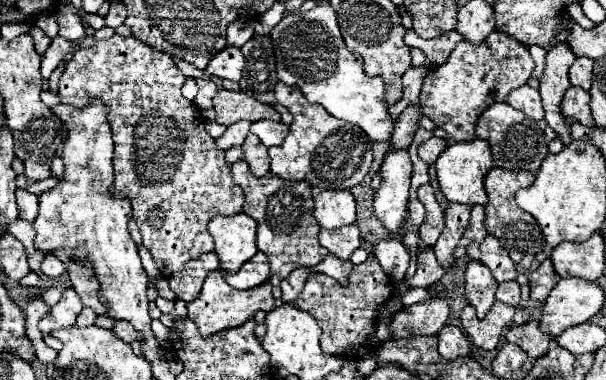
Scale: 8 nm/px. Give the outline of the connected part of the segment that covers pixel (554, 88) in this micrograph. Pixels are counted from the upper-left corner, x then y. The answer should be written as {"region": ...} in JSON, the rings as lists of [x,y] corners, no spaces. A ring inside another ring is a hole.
{"region":[[[567,41],[557,43],[553,49],[547,51],[547,65],[541,75],[541,97],[543,97],[543,109],[545,109],[545,121],[549,127],[559,133],[563,143],[571,143],[569,139],[569,127],[565,125],[565,117],[559,109],[559,103],[563,99],[563,93],[571,87],[569,83],[569,65],[575,61],[575,53],[569,49]]]}

